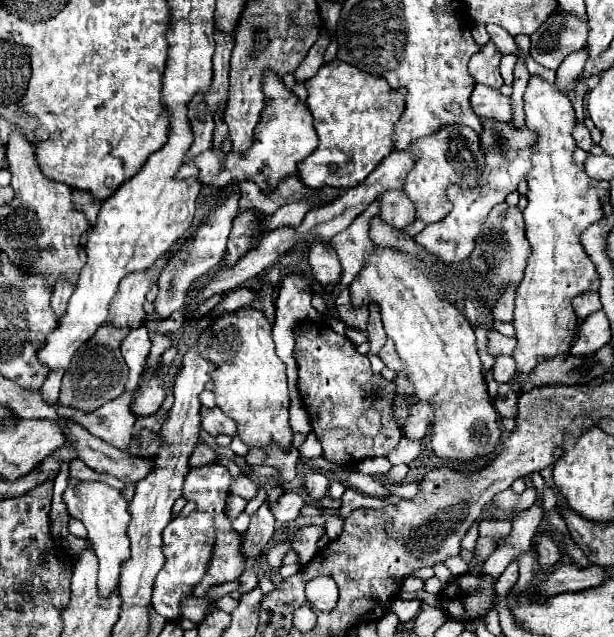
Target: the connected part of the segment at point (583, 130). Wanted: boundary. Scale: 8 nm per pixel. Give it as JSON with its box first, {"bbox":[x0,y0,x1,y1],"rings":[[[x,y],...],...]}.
{"bbox":[573,125,593,151],"rings":[[[575,125],[575,133],[573,133],[573,137],[575,137],[575,141],[577,141],[577,147],[579,149],[583,149],[583,151],[591,151],[591,145],[593,145],[593,141],[591,141],[591,135],[589,135],[589,131],[587,131],[587,127],[585,125]]]}

